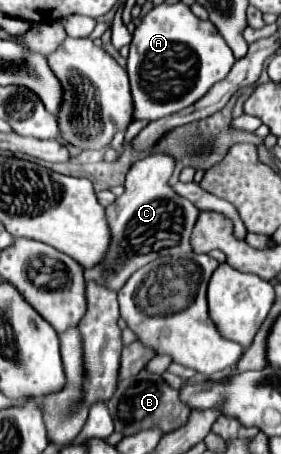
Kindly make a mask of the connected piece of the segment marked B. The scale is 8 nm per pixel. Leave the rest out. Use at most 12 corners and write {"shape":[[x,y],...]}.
{"shape":[[159,375],[121,381],[107,407],[123,437],[171,433],[189,409]]}

